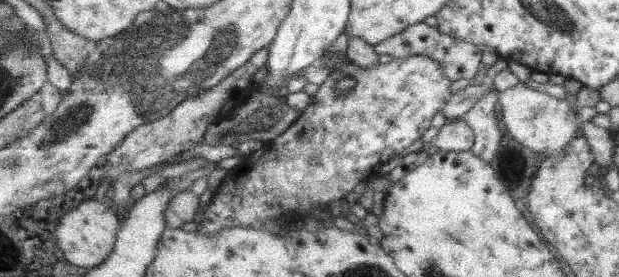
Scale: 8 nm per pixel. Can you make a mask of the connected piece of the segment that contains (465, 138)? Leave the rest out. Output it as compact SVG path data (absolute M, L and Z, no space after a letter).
M462 120L444 124L432 139L432 144L445 152L470 151L473 143L473 131Z

